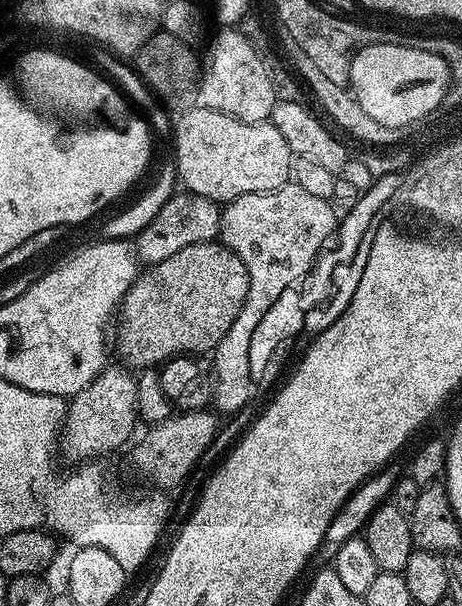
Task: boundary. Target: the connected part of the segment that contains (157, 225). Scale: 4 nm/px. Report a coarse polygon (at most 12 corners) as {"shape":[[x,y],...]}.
{"shape":[[175,192],[136,234],[147,266],[218,237],[219,202]]}

